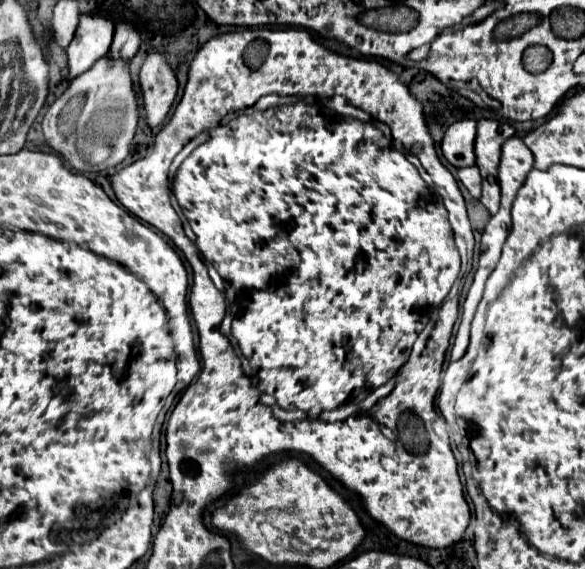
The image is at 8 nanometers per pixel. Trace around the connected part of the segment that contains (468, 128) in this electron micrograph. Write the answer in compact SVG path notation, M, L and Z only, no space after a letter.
M473 119L457 121L447 129L441 141L441 151L453 167L461 169L475 165L475 155L473 155L475 133L477 133L477 121Z

